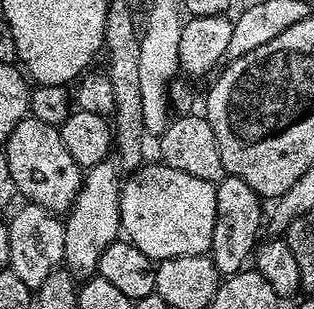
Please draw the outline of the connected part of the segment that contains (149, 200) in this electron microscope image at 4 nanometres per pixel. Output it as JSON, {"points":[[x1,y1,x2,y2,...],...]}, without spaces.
{"points":[[164,163,156,164,142,164,120,188,119,217,124,236,153,261,207,255,216,229,216,184]]}

